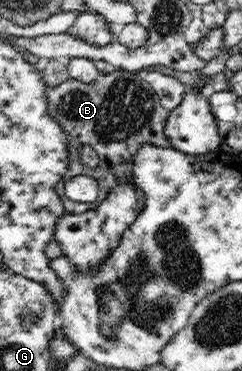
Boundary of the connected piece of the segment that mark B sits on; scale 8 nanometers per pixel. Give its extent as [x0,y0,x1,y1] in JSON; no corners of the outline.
[46,68,173,214]

